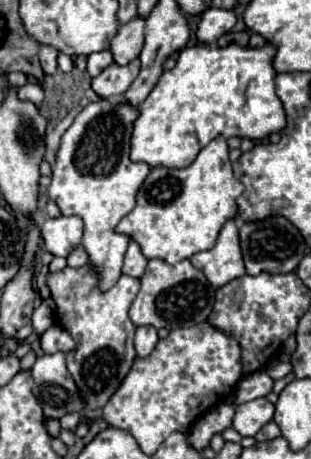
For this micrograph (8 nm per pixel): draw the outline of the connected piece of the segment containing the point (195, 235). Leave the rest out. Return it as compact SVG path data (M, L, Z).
M217 137L185 169L151 169L137 193L135 209L119 221L117 233L133 239L145 259L163 259L169 265L177 265L215 245L223 223L235 217L235 199L243 189L233 177L227 141Z

